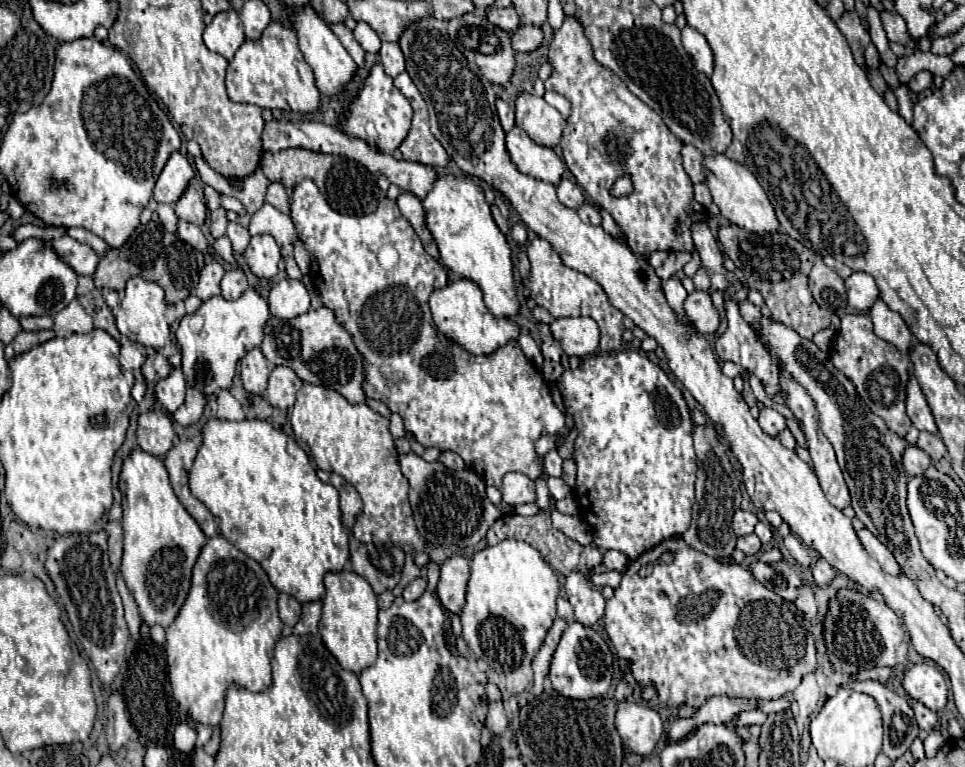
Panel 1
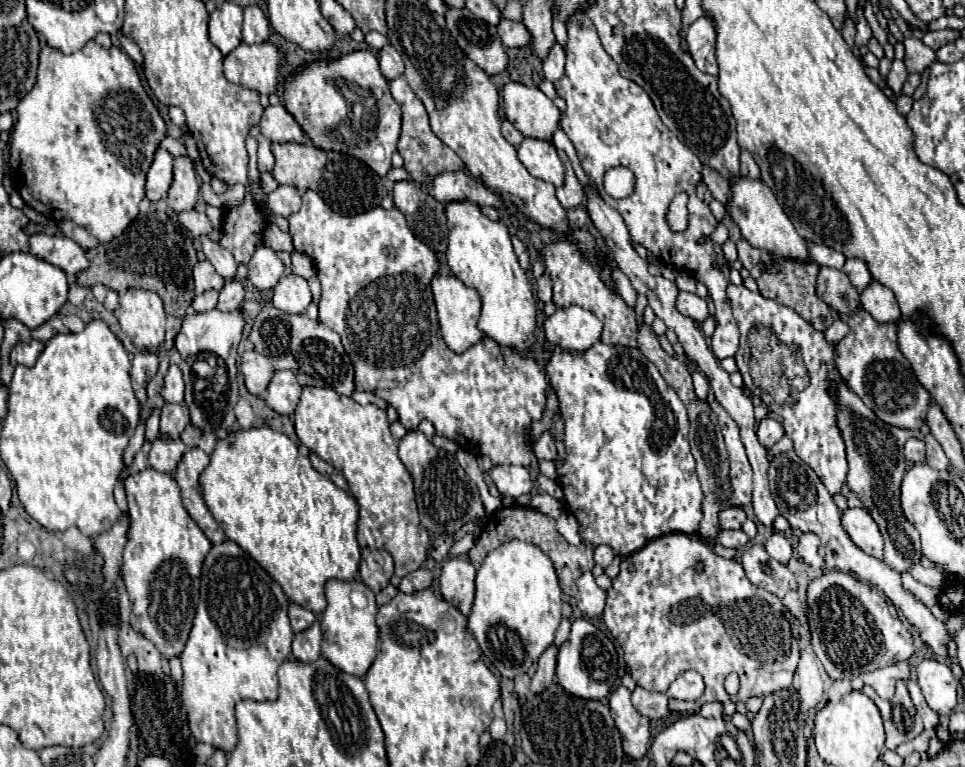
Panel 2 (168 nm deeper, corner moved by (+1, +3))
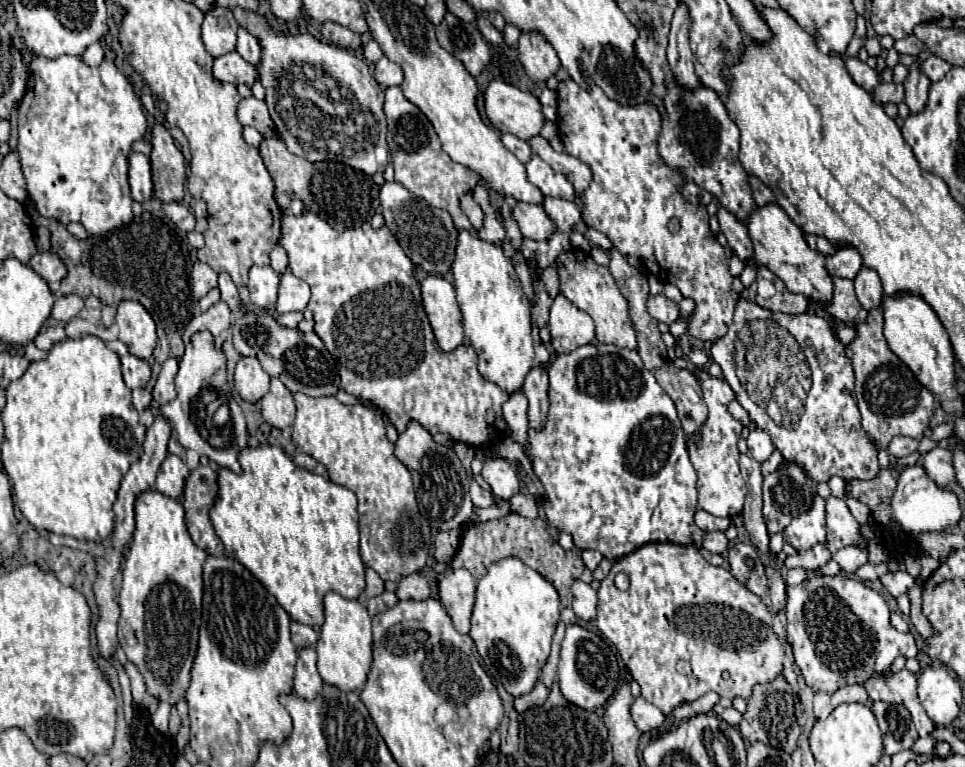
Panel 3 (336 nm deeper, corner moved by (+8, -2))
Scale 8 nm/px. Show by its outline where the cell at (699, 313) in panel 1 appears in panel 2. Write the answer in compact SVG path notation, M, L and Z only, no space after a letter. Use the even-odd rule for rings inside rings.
M680 292L678 294L676 308L680 310L680 314L692 318L698 324L702 324L710 316L706 300L702 300L698 294L690 294L690 292Z

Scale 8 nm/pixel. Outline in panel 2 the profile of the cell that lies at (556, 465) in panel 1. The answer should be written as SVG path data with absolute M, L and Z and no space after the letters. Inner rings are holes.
M544 432L538 442L534 444L534 454L538 460L554 460L556 458L556 444L552 440L552 434Z

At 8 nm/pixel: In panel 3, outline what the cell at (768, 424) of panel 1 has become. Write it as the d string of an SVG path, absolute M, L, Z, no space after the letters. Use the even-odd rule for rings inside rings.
M755 429L755 431L749 433L747 447L749 447L749 451L747 451L749 457L755 459L755 461L759 461L759 463L763 463L765 459L769 459L771 453L775 451L769 435L765 435L765 431L761 431L761 429Z

